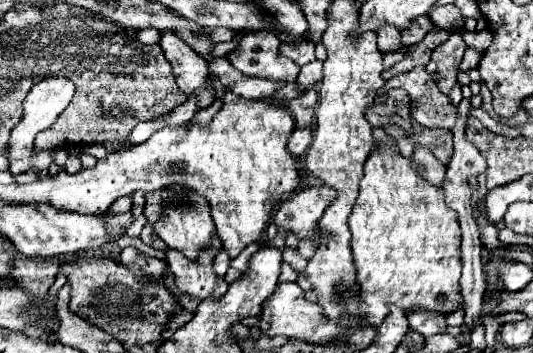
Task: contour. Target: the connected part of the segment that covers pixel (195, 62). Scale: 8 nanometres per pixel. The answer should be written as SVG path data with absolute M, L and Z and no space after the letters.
M163 32L161 48L165 58L173 64L173 74L181 94L197 96L197 104L201 104L201 108L211 106L215 100L213 88L209 88L207 60L193 52L193 48L189 48L179 36L171 32Z

